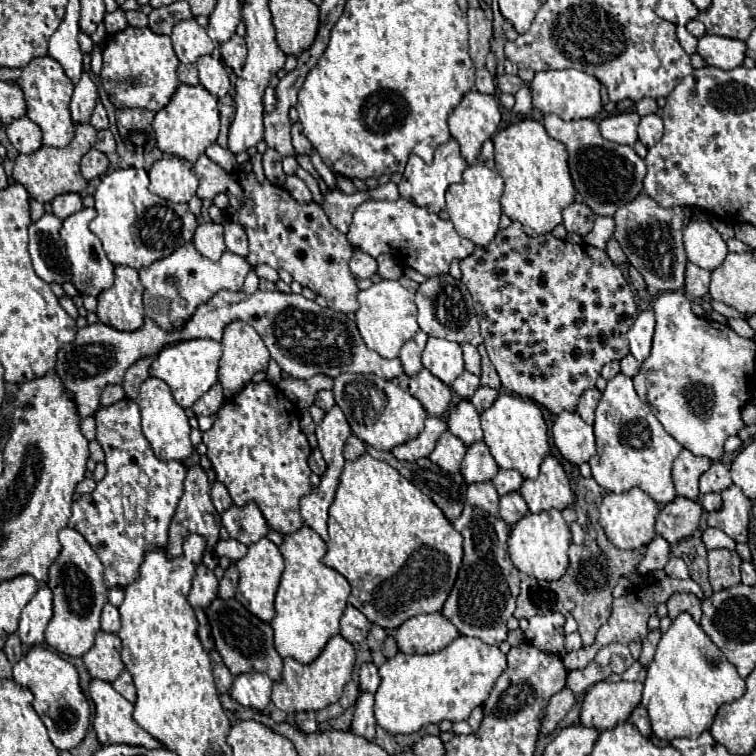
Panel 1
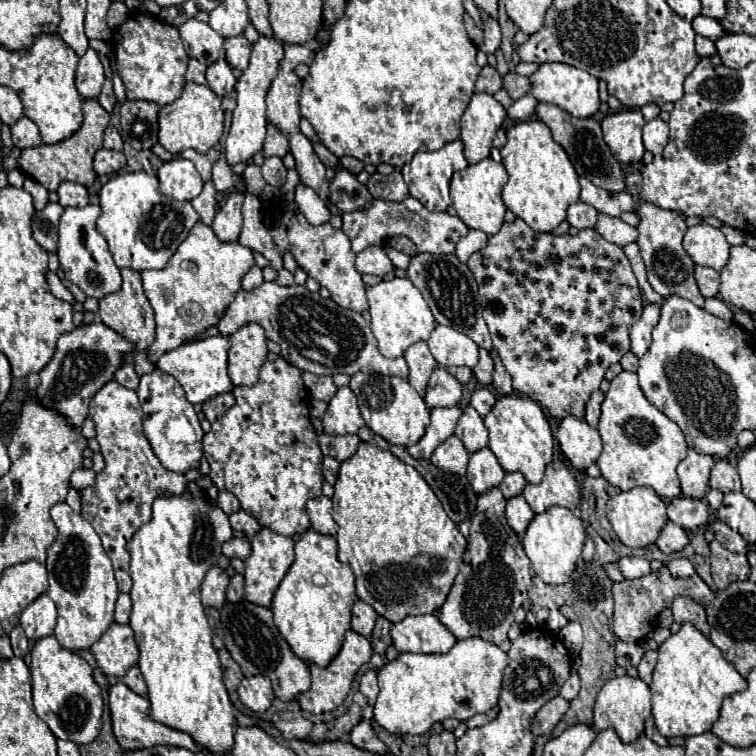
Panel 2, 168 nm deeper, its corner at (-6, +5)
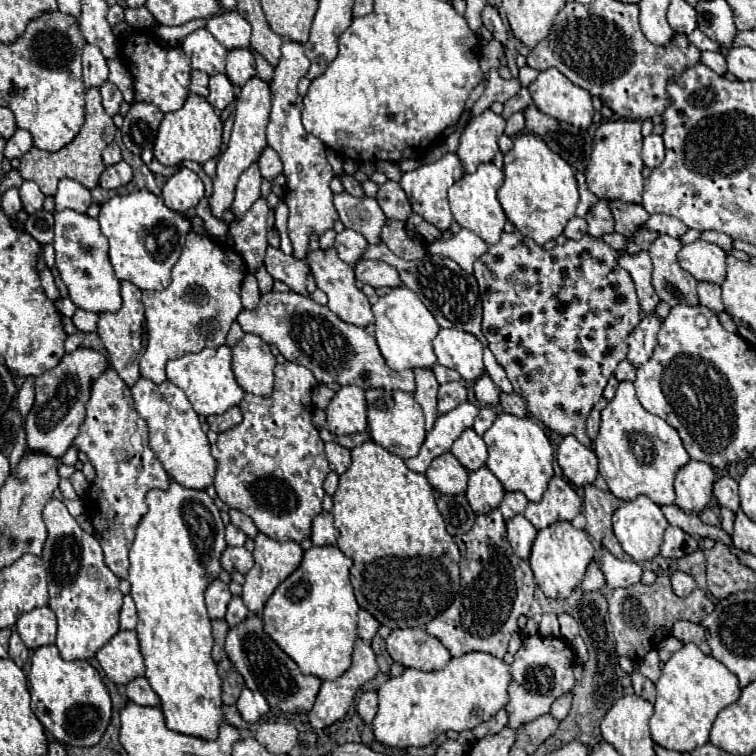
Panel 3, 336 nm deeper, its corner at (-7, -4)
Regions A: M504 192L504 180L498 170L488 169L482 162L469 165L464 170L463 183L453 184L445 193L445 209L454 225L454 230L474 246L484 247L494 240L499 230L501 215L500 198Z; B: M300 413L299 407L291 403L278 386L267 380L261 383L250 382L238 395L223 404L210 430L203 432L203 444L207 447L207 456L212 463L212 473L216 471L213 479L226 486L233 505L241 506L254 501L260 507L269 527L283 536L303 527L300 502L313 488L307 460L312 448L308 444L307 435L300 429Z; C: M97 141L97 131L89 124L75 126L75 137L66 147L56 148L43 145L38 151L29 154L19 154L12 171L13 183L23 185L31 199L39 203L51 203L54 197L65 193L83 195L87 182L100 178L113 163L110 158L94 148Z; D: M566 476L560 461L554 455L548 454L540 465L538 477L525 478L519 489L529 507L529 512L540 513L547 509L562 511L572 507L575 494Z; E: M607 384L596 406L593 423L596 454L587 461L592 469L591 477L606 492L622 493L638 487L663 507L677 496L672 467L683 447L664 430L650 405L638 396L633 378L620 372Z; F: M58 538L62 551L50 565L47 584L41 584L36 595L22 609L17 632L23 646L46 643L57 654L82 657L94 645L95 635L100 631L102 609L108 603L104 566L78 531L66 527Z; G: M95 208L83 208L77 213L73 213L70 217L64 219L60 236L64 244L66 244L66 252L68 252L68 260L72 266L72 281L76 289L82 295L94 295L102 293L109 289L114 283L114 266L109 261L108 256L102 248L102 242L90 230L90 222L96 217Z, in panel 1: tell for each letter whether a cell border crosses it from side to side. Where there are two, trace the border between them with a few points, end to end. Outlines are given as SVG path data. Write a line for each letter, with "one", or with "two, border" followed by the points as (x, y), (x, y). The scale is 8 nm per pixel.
A: one
B: one
C: two, border (93, 148), (79, 160), (79, 171), (81, 176), (87, 181)
D: one
E: one
F: two, border (47, 584), (52, 593), (52, 615), (44, 629), (45, 642)
G: one

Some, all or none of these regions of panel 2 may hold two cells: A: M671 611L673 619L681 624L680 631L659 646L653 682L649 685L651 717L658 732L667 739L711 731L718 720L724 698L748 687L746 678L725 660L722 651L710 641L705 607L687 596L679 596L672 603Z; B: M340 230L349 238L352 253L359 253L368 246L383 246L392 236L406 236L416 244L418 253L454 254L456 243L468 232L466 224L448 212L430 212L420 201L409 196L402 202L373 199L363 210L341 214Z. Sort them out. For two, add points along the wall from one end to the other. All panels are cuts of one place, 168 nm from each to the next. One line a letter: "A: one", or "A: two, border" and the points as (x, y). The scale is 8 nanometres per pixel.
A: two, border (681, 624), (689, 621), (708, 637)
B: one

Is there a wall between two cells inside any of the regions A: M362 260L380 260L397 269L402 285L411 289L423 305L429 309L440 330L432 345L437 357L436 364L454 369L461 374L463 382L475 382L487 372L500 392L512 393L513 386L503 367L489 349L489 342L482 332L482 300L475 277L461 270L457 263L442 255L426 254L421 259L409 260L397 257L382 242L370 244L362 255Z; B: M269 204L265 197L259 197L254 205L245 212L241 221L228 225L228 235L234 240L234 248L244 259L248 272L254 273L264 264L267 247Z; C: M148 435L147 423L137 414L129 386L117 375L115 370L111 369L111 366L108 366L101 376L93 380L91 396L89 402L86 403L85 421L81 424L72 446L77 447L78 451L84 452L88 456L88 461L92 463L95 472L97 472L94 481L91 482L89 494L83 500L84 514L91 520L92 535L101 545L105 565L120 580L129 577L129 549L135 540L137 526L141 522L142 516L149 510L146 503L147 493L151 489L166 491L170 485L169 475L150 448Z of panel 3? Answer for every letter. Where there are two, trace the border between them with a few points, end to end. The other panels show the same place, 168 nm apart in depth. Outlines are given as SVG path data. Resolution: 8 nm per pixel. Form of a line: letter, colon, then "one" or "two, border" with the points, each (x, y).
A: two, border (440, 328), (457, 328), (472, 334), (482, 344), (481, 356), (485, 371)
B: one
C: one

